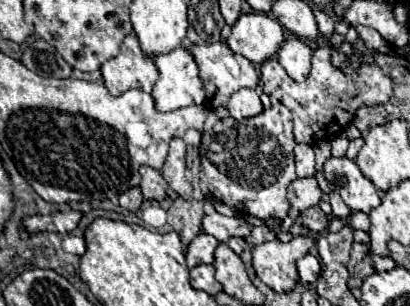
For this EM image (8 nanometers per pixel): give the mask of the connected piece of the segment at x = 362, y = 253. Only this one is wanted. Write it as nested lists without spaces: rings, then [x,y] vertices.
[[[354,242],[352,246],[352,254],[350,254],[350,262],[348,262],[348,288],[358,288],[364,278],[368,278],[374,272],[374,266],[368,258],[368,246],[366,244],[358,244]]]

